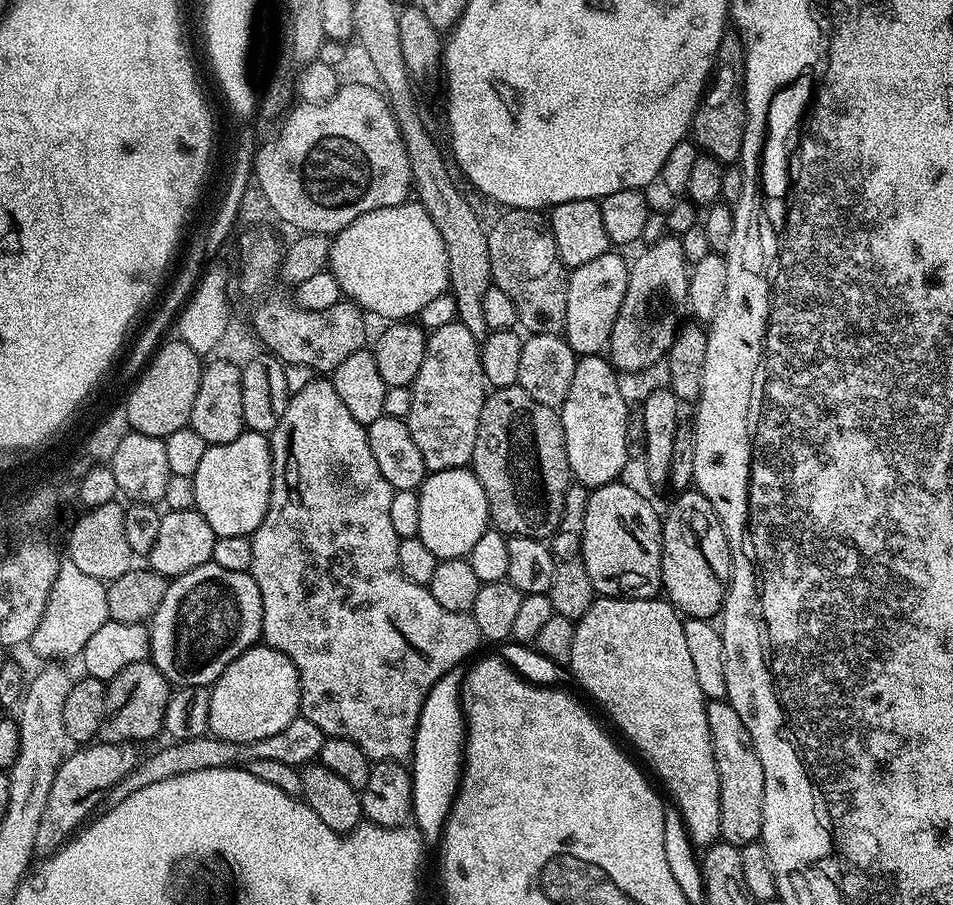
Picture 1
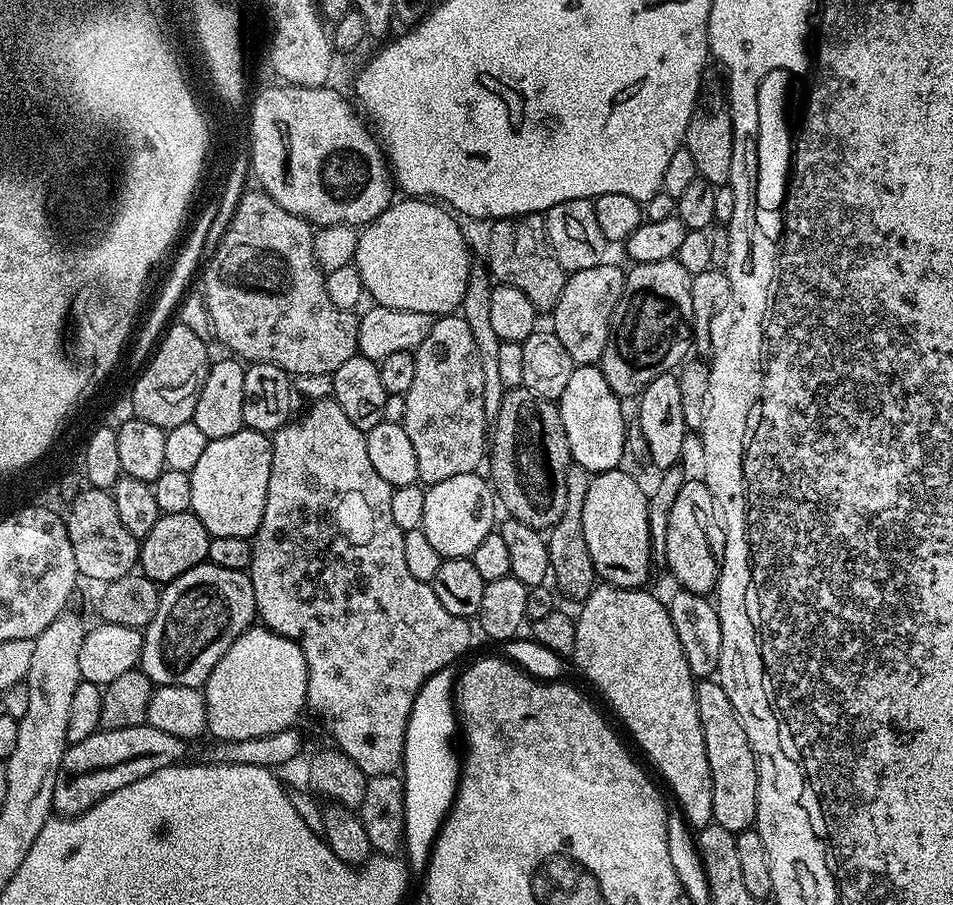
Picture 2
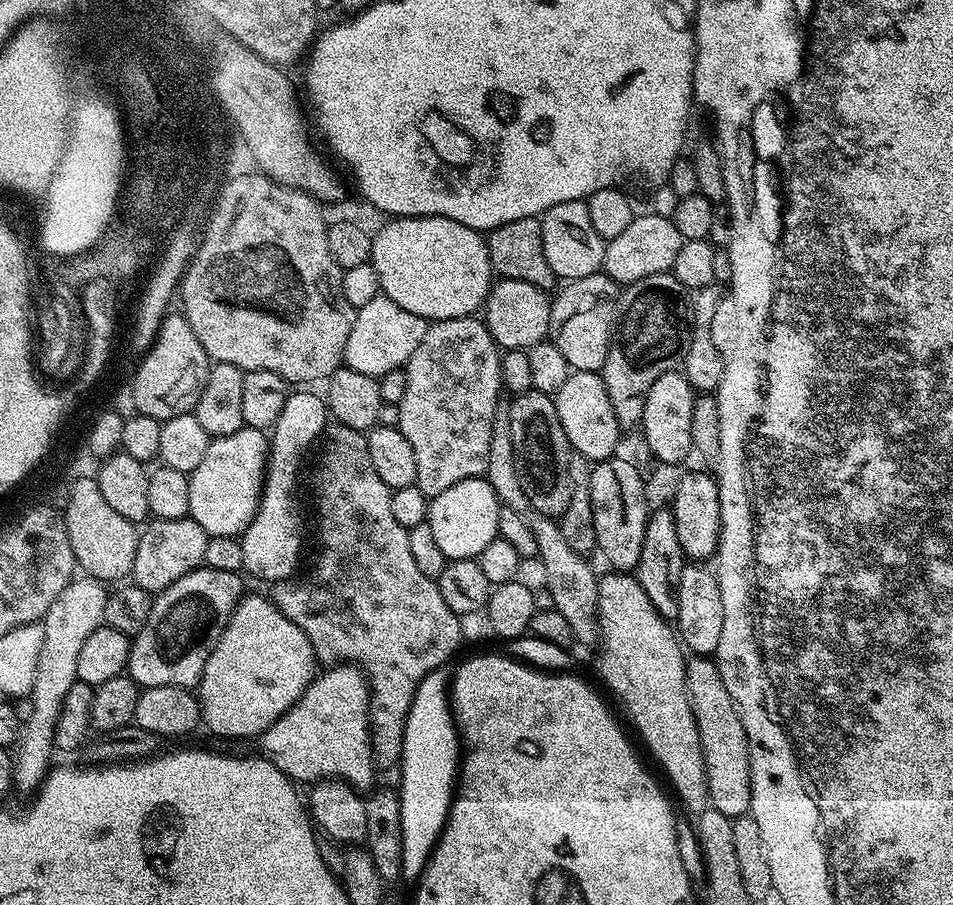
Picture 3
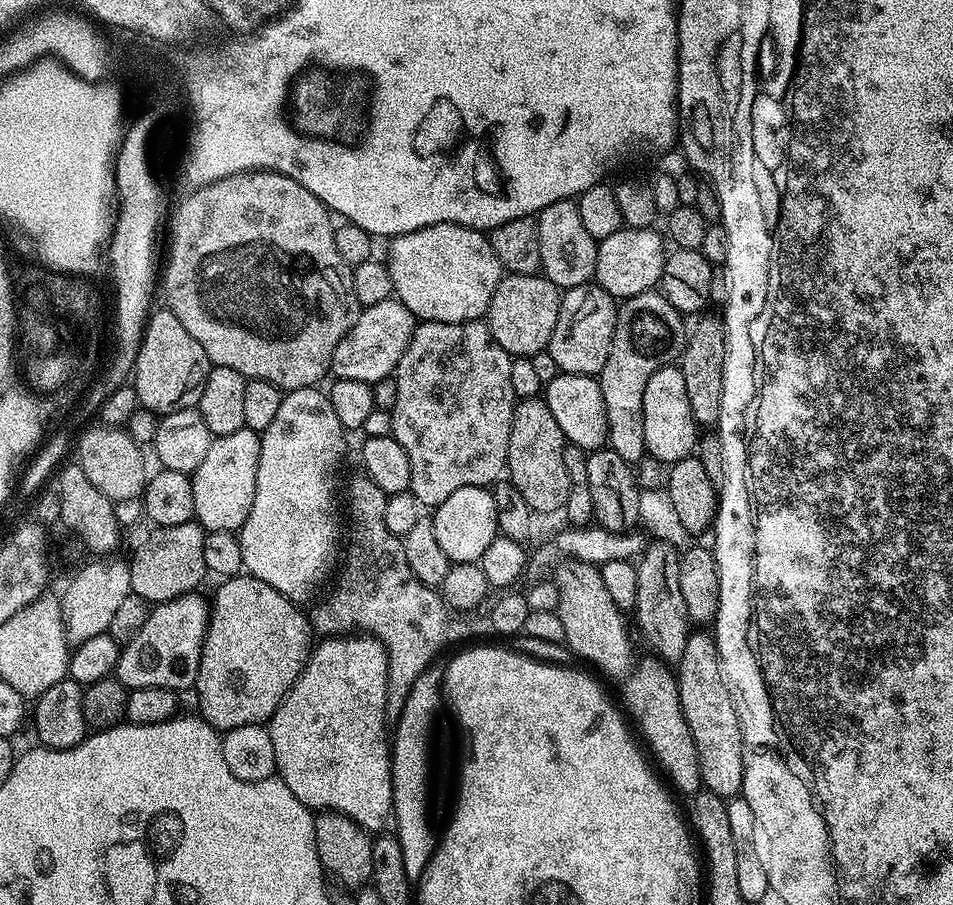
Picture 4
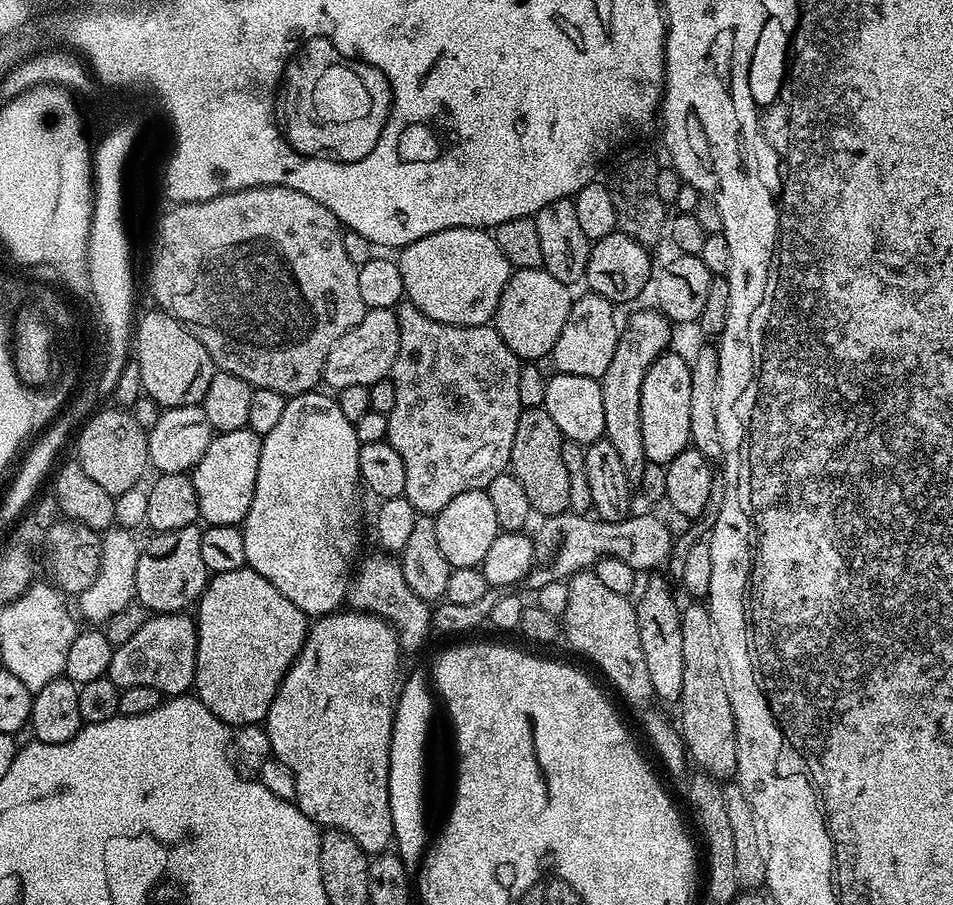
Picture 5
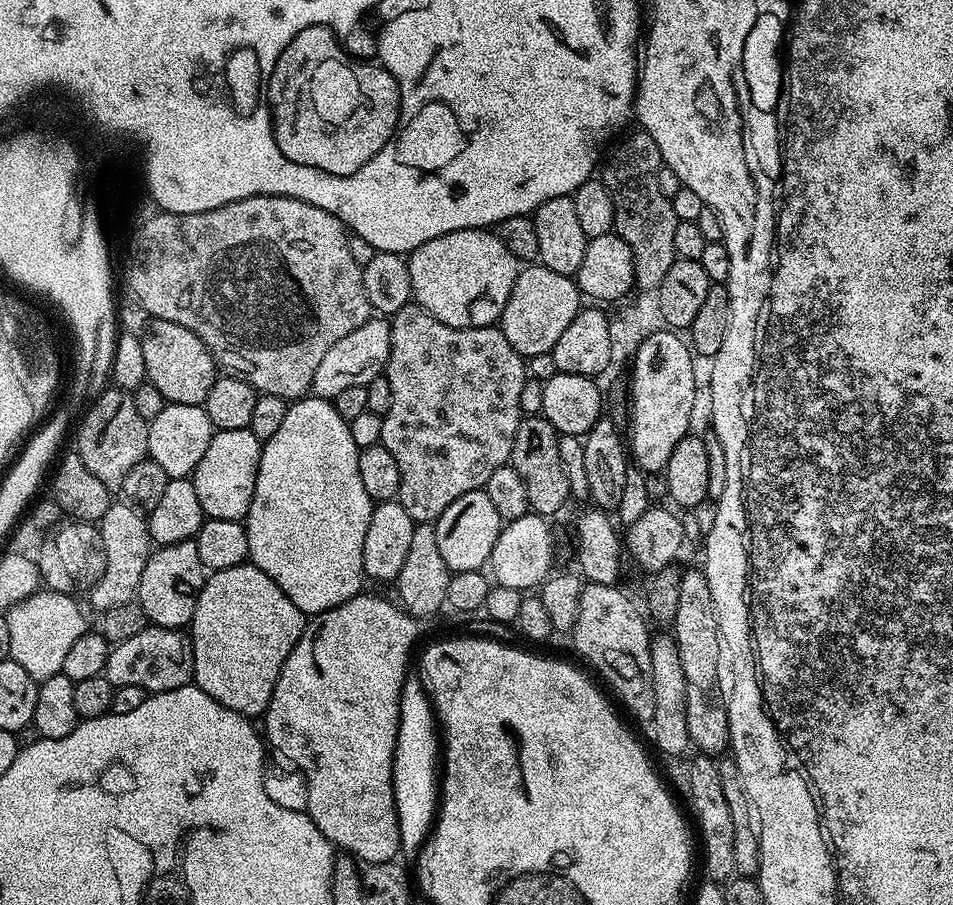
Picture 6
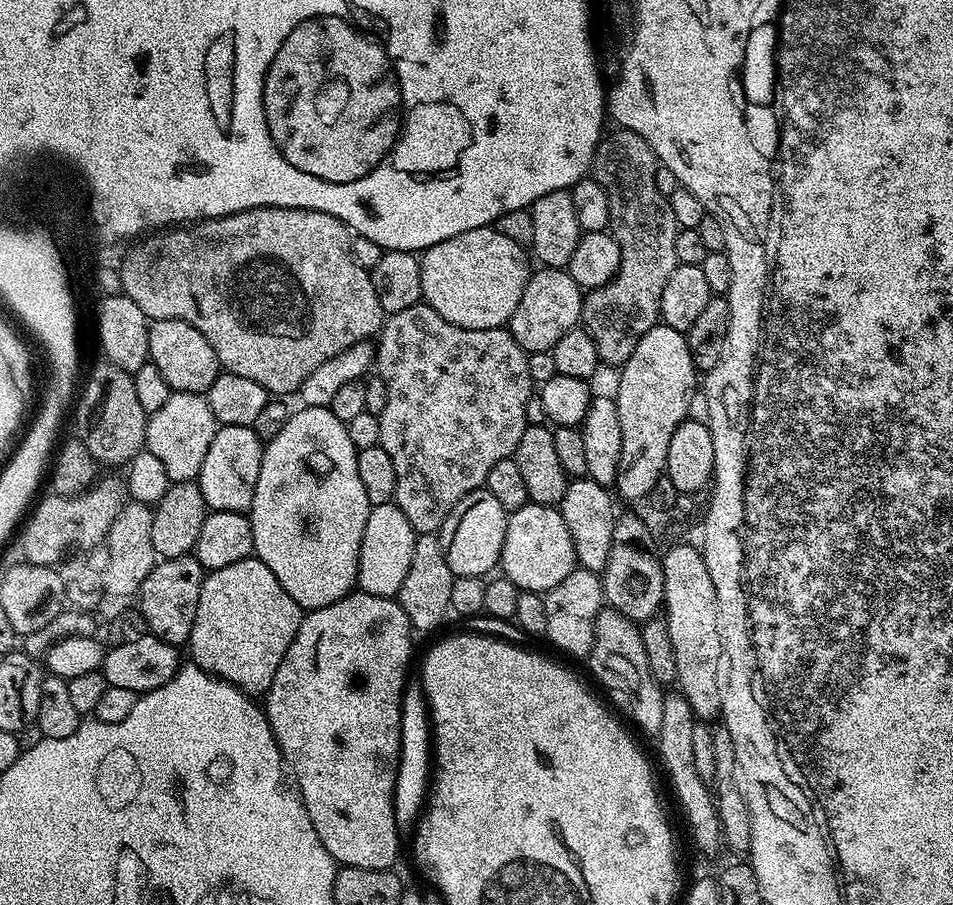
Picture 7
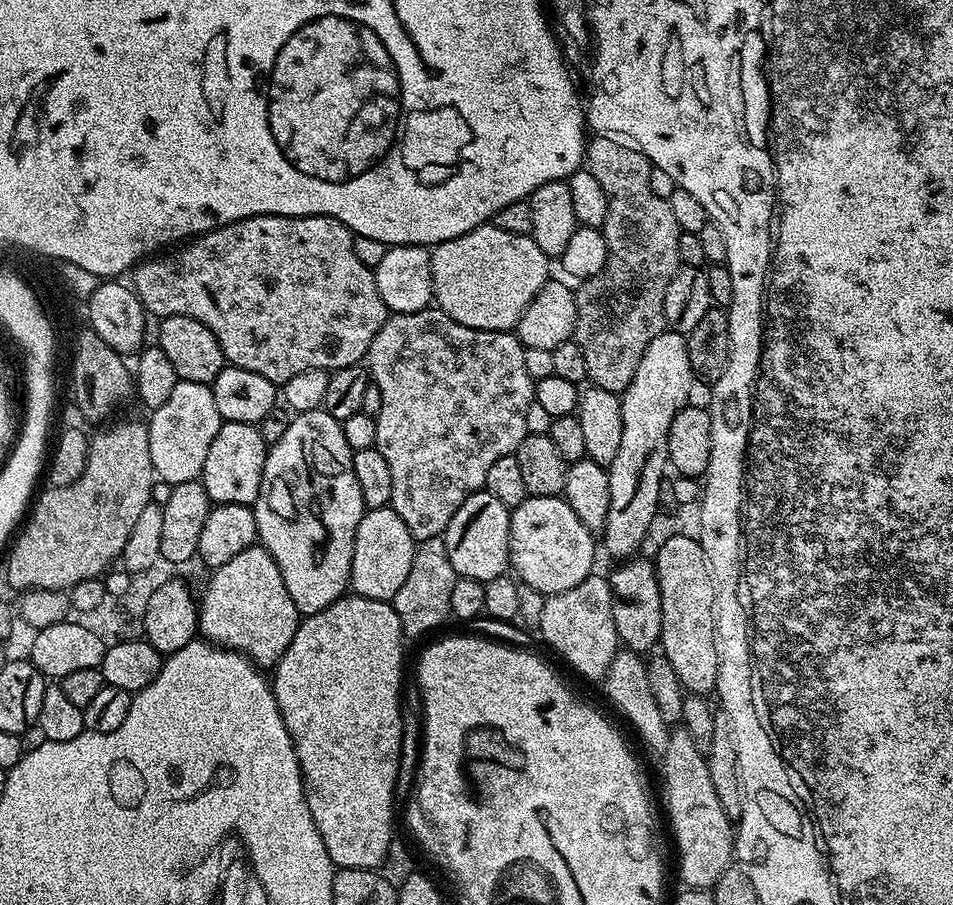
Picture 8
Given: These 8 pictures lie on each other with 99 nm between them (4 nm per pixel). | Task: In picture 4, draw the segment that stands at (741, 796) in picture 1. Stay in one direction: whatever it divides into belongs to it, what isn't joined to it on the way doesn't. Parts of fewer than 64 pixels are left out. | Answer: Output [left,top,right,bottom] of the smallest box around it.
[678,630,744,802]

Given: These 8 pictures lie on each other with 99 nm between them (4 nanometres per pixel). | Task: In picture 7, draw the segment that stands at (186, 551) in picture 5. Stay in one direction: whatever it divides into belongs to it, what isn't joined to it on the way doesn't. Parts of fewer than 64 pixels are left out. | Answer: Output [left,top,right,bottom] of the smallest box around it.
[138,554,206,645]

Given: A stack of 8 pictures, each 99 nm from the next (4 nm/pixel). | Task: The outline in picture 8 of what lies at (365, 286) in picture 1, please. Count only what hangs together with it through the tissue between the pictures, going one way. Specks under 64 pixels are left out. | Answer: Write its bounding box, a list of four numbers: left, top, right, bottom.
[431,223,550,332]

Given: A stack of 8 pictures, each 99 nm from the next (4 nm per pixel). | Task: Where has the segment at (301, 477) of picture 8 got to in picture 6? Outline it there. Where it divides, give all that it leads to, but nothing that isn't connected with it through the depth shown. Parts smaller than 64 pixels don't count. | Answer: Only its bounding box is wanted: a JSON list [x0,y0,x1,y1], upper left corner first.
[246,394,374,617]

